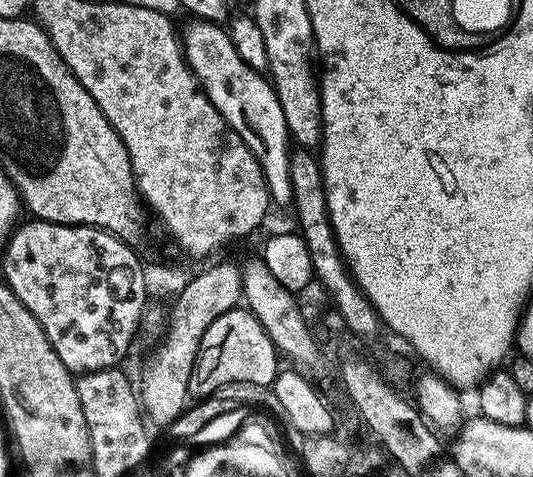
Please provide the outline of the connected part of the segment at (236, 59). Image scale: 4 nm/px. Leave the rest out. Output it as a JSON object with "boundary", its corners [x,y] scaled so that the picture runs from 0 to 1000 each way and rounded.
{"boundary":[[[370,38],[355,44],[358,50],[349,61],[340,61],[338,90],[349,119],[349,134],[364,161],[371,168],[371,180],[386,195],[386,203],[413,231],[420,256],[450,281],[450,289],[473,314],[473,323],[484,335],[492,363],[499,367],[499,396],[507,400],[507,417],[516,430],[542,430],[548,419],[548,390],[544,388],[544,323],[548,296],[544,277],[533,256],[533,231],[525,231],[525,205],[518,205],[514,180],[493,153],[482,151],[450,113],[443,113],[443,96],[435,96],[435,80],[430,65],[415,48]]]}

